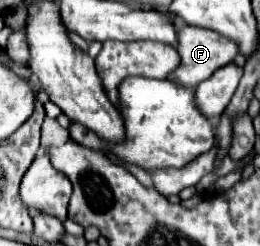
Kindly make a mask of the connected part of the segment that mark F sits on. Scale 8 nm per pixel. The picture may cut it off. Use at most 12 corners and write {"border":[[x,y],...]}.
{"border":[[180,27],[180,67],[168,79],[196,87],[238,47],[202,27]]}

